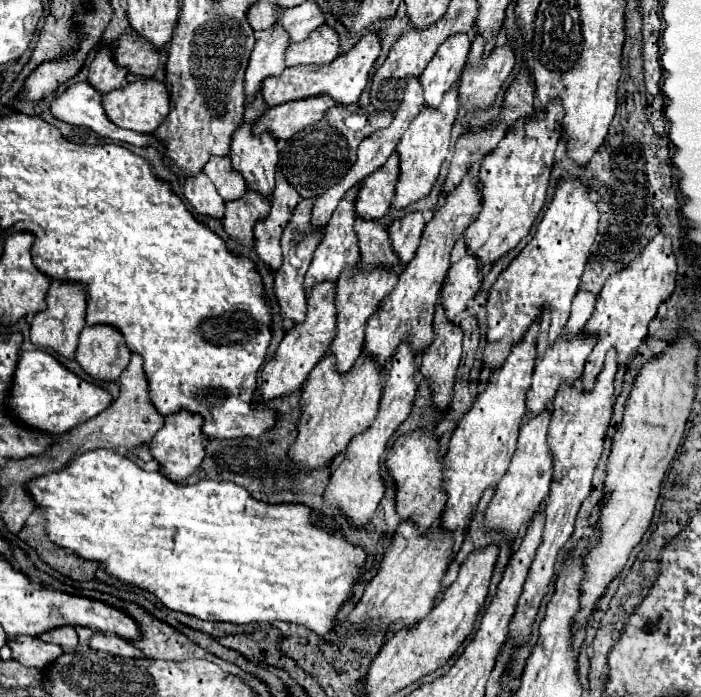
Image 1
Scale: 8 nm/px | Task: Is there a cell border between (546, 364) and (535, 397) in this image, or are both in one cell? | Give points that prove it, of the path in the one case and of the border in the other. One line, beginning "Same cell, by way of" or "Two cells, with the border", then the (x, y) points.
Same cell, by way of (535, 386)

